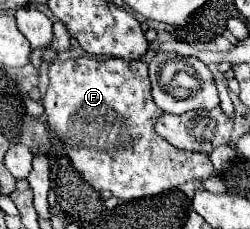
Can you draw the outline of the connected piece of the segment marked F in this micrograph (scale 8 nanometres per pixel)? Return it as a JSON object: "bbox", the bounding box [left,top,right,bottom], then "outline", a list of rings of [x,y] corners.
{"bbox":[43,56,215,200],"outline":[[[81,56],[77,60],[53,60],[49,66],[49,88],[43,96],[43,106],[47,124],[63,142],[71,166],[95,190],[109,190],[121,200],[135,200],[167,192],[189,180],[207,180],[215,176],[207,154],[179,150],[155,132],[153,124],[163,112],[153,102],[145,62],[127,62],[119,58],[93,60],[91,56]]]}

